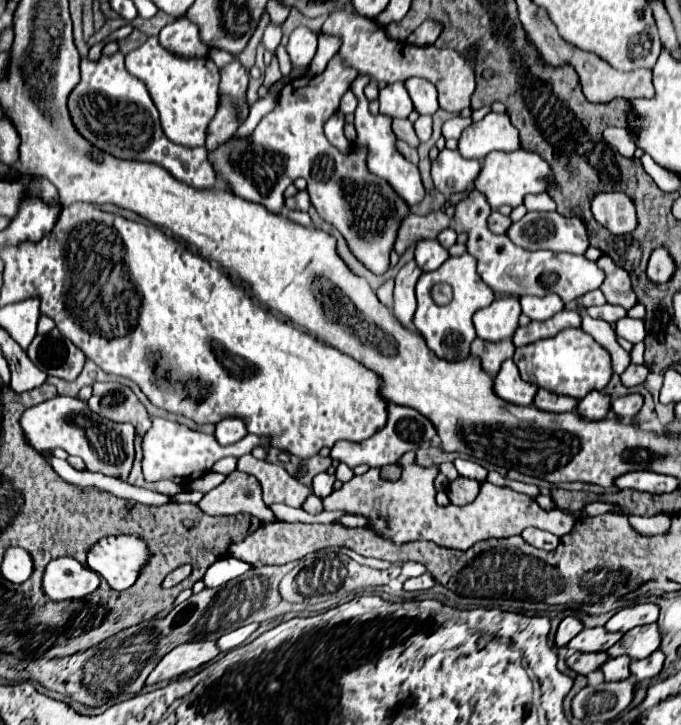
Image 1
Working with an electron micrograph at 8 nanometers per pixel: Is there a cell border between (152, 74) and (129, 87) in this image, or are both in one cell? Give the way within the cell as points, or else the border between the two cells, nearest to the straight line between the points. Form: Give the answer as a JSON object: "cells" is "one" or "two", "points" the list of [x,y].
{"cells":"two","points":[[124,55],[124,64],[127,71],[147,86],[154,106],[160,113],[160,124],[166,138],[177,145],[186,147]]}

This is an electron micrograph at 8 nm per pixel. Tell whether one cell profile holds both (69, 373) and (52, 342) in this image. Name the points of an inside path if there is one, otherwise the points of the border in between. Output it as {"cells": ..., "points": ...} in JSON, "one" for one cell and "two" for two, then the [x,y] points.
{"cells":"one","points":[[60,358]]}

